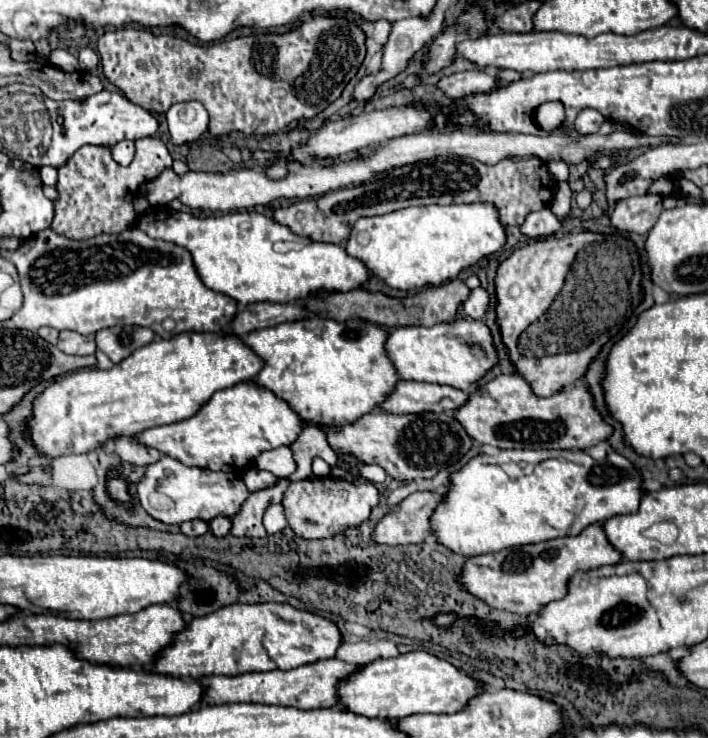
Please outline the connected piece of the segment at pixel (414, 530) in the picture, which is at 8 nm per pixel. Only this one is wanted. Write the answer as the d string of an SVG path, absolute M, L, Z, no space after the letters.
M415 492L409 498L405 498L397 510L393 510L391 514L387 514L385 518L379 520L377 528L375 528L375 542L381 544L421 544L425 542L429 536L433 536L431 530L431 516L435 512L435 508L443 502L445 494L439 492Z

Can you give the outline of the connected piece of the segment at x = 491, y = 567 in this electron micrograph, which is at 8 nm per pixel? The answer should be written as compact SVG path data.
M603 524L587 526L579 536L555 538L539 544L527 544L521 548L507 548L495 554L473 556L467 560L461 572L461 584L473 596L481 598L493 608L531 616L541 612L549 602L567 596L569 580L577 570L587 572L601 566L615 566L623 562L623 554L609 542Z

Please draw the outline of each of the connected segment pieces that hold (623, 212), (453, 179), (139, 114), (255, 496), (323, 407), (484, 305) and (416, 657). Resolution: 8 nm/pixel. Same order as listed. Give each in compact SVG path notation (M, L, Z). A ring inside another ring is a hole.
M643 194L637 198L625 198L617 202L611 214L611 224L619 230L647 234L655 226L659 214L675 206L677 206L675 196Z
M437 156L415 164L393 168L373 182L327 192L317 198L299 200L287 208L273 212L273 220L289 226L299 236L309 236L315 242L333 242L345 246L359 218L389 214L409 206L429 204L463 204L463 202L493 202L499 208L501 222L521 226L527 214L549 206L555 196L557 180L549 174L547 164L537 158L505 158L497 164L483 164L467 156Z
M99 92L95 96L89 96L89 100L85 106L77 100L63 100L63 102L55 102L49 98L43 98L47 112L51 116L53 122L53 142L47 148L47 154L39 156L39 158L29 158L29 164L33 166L53 166L53 168L61 168L71 154L75 154L81 146L91 144L91 146L105 146L105 148L113 148L115 144L123 142L123 140L141 140L147 136L153 136L159 130L159 122L157 118L141 108L139 104L129 102L125 96L117 94L117 92ZM57 116L63 116L63 124L57 122ZM85 118L85 122L83 122Z
M279 478L273 486L263 488L253 492L245 506L241 506L241 514L237 514L237 518L233 518L233 526L231 526L231 534L233 536L249 536L249 538L263 538L267 532L263 528L263 514L265 508L273 502L281 502L285 490L289 488L289 480L287 478Z
M315 316L255 330L245 342L265 360L263 370L253 382L285 398L305 422L345 426L377 410L401 382L385 348L387 338L389 332L383 326L361 318L337 322Z
M475 288L469 296L469 300L463 304L463 310L467 312L467 316L481 320L481 318L485 318L485 314L489 310L489 302L491 302L489 292L485 288Z
M409 652L387 660L365 664L349 682L341 682L341 704L355 714L383 720L399 720L411 714L453 714L467 706L467 702L485 692L485 684L441 660L429 652Z

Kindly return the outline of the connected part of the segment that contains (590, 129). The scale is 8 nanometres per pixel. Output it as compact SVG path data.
M585 108L585 110L581 110L581 114L579 114L577 120L575 120L575 128L577 128L577 132L583 134L583 136L587 136L587 134L597 134L597 130L601 128L601 124L603 124L605 120L607 120L607 118L605 118L601 112L591 110L591 108Z

